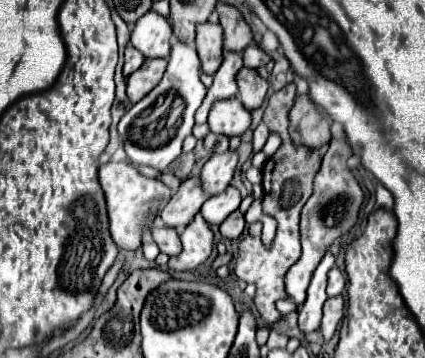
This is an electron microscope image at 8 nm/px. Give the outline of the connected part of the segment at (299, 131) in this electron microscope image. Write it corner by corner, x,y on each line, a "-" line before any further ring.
299,95
289,111
289,133
295,145
307,145
317,149
331,141
329,121
325,121
315,109
309,95

